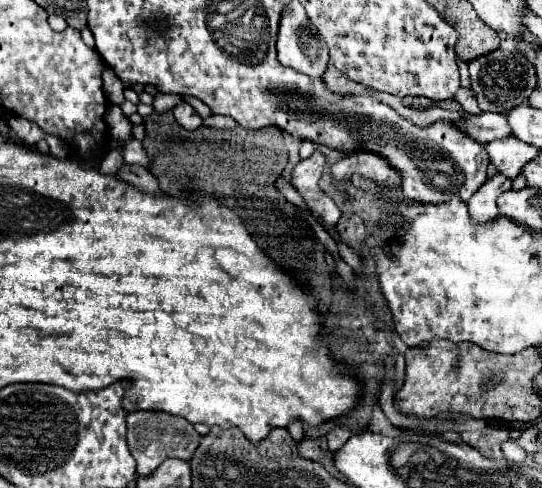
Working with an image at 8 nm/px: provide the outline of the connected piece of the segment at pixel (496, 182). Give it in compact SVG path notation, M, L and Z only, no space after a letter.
M496 173L492 179L488 179L488 183L484 183L484 187L480 187L480 191L476 191L476 195L472 195L472 199L468 201L468 211L470 211L472 223L488 225L488 223L496 221L500 217L496 199L498 199L498 195L502 195L508 189L510 189L508 177Z

